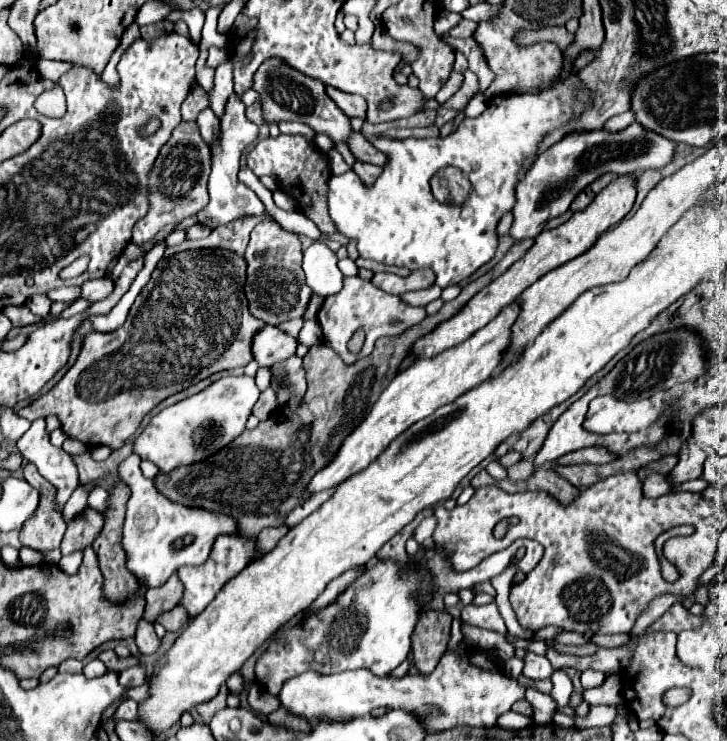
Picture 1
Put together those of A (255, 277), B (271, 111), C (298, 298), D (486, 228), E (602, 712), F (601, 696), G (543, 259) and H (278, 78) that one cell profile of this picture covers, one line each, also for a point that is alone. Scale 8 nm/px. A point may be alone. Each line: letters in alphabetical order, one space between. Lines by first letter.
A C
B H
D
E
F
G

